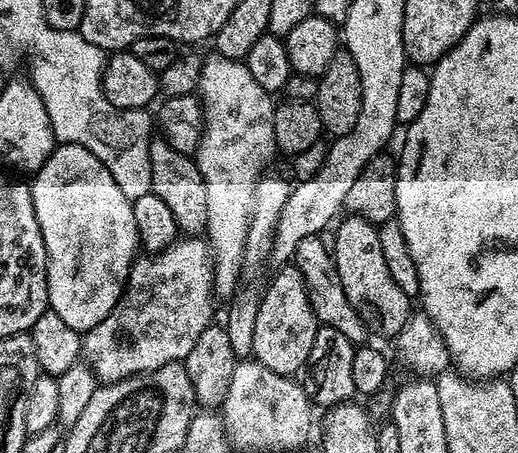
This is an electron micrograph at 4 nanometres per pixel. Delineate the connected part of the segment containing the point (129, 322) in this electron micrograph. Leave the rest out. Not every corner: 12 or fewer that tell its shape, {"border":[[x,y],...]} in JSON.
{"border":[[212,250],[133,260],[82,336],[97,381],[183,362],[213,323]]}

